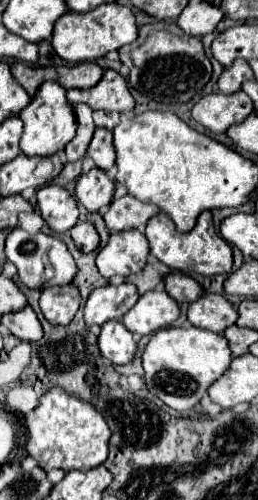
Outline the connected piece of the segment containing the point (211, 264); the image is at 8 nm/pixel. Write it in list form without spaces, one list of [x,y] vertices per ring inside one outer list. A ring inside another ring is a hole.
[[[160,211],[148,221],[146,237],[150,241],[150,253],[156,255],[164,265],[168,265],[174,271],[198,273],[198,275],[220,275],[220,273],[230,273],[232,269],[232,247],[216,233],[210,211],[204,211],[198,217],[196,227],[188,233],[176,231],[174,221]],[[196,229],[212,229],[212,233],[200,233]]]

